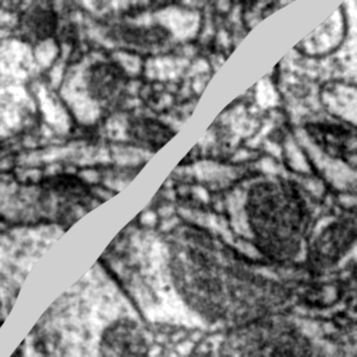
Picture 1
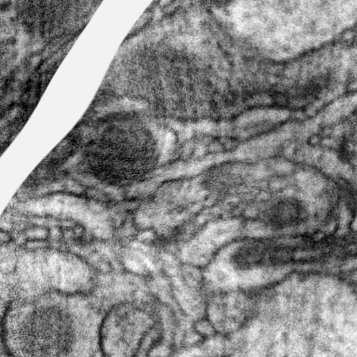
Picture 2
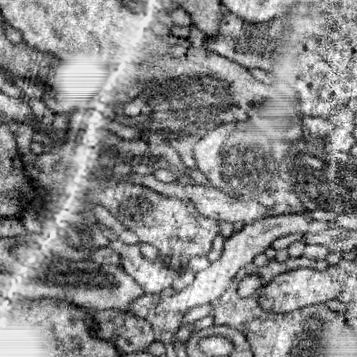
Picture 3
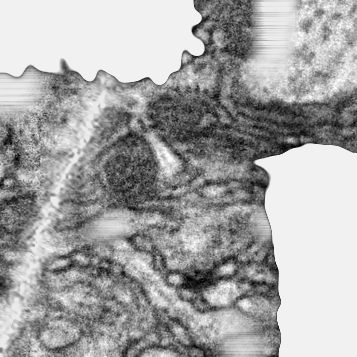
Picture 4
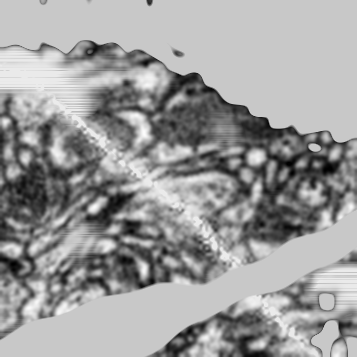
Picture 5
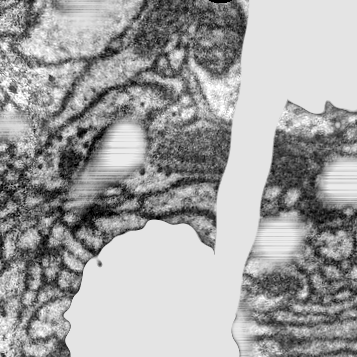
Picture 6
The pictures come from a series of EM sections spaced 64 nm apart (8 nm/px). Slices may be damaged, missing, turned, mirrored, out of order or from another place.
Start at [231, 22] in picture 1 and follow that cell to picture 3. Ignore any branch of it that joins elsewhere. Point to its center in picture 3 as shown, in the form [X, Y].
[197, 313]

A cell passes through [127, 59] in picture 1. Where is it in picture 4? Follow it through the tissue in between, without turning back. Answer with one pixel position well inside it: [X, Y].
[258, 274]

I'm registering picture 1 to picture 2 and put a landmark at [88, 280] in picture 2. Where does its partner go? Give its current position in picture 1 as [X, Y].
[333, 90]

